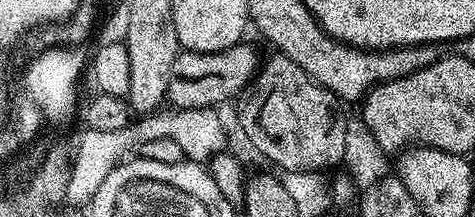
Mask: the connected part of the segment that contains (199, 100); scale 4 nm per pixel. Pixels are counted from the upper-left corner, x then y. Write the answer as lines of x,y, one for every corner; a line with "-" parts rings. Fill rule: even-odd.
240,42
224,52
189,52
180,51
179,56
173,62
173,70
169,74
169,86
167,87
167,100
176,109
212,108
219,106
222,100
235,96
239,91
246,89
254,81
257,75
257,60
255,64
255,48
248,42

